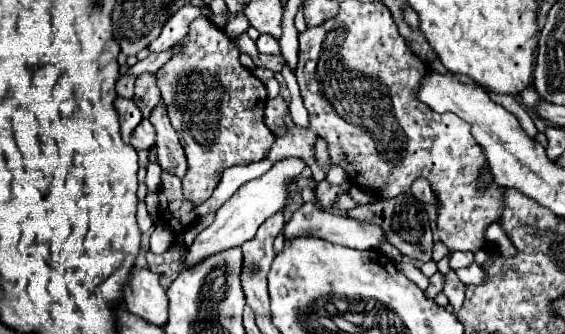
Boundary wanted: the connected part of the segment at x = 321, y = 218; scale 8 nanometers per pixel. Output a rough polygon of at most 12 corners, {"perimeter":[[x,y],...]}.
{"perimeter":[[304,203],[284,237],[320,237],[356,249],[384,239],[376,225]]}

